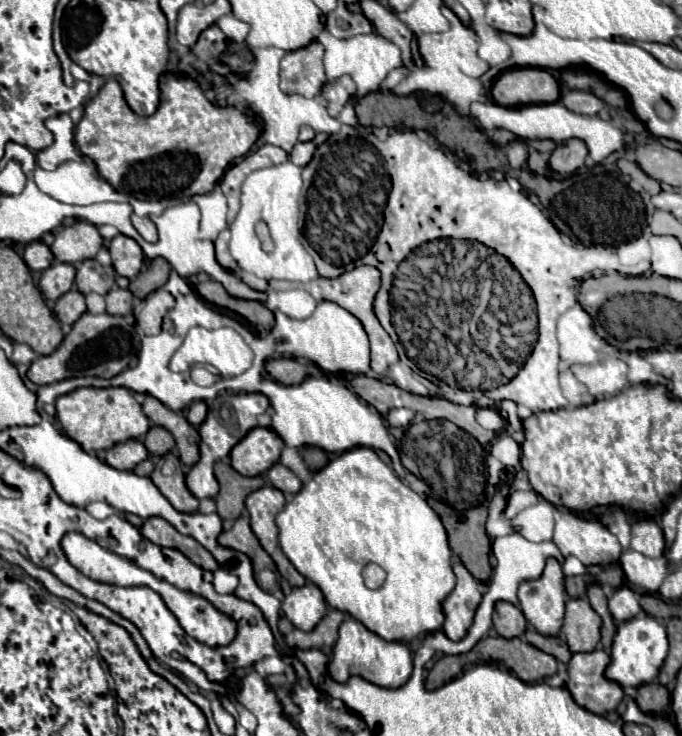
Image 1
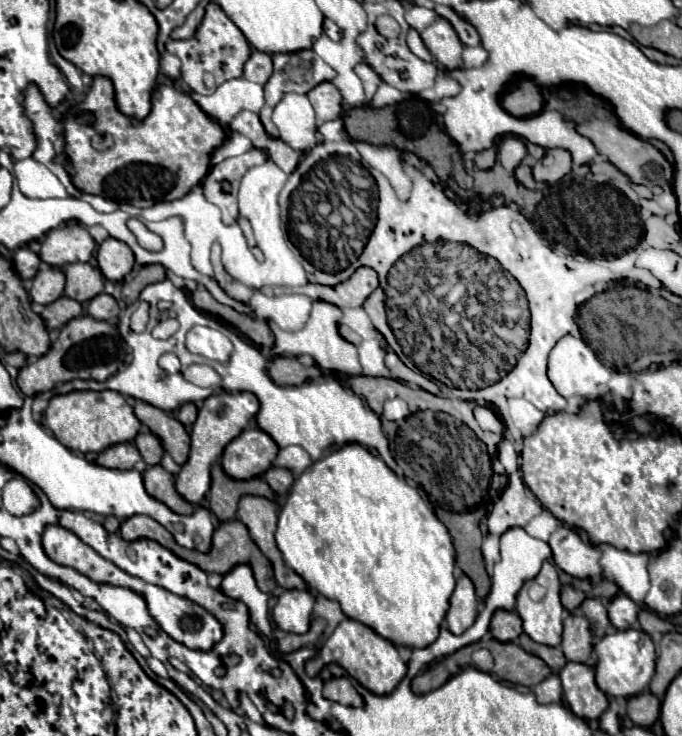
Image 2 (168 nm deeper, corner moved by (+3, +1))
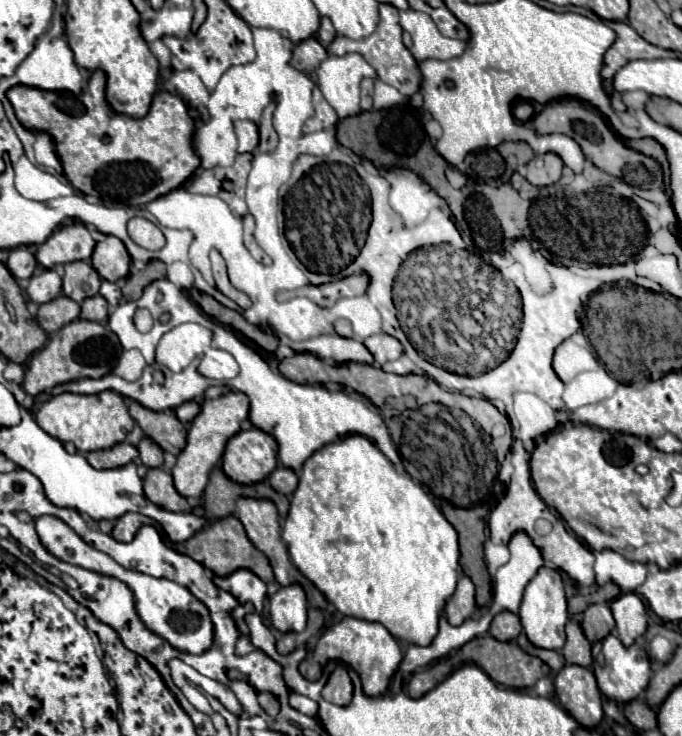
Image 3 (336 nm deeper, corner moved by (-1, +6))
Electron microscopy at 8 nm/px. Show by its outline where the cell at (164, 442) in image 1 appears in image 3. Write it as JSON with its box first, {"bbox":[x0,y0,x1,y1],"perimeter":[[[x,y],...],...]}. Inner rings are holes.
{"bbox":[137,436,163,468],"perimeter":[[[143,436],[143,440],[139,442],[137,446],[139,454],[141,454],[141,460],[147,468],[157,468],[163,464],[163,450],[159,444],[155,444],[149,436]]]}

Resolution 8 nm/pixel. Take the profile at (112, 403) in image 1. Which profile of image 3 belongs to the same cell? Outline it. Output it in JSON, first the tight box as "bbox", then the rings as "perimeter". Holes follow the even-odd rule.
{"bbox":[35,390,135,452],"perimeter":[[[105,390],[89,396],[71,394],[71,392],[53,396],[39,410],[35,410],[35,420],[39,422],[39,426],[43,426],[43,430],[47,430],[47,434],[59,438],[61,442],[73,442],[81,452],[105,450],[119,442],[125,442],[127,434],[135,426],[135,420],[131,418],[123,402],[123,396],[113,390]]]}

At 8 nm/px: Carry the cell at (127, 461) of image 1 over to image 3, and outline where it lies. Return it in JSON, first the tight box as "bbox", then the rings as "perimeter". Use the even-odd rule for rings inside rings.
{"bbox":[87,442,139,468],"perimeter":[[[121,442],[113,448],[107,448],[107,450],[89,452],[87,460],[93,468],[119,468],[119,466],[133,462],[137,456],[139,456],[139,450],[133,444]]]}

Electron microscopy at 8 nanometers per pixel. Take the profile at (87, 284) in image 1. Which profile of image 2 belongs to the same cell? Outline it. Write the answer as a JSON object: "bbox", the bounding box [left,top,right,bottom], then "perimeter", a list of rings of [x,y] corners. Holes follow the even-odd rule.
{"bbox":[63,263,103,303],"perimeter":[[[69,263],[63,269],[65,273],[65,295],[85,303],[103,291],[103,275],[97,267],[89,263]]]}

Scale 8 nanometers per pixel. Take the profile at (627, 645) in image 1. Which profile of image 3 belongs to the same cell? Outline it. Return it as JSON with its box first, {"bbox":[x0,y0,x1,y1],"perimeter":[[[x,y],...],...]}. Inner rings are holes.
{"bbox":[593,634,651,702],"perimeter":[[[609,634],[601,642],[597,656],[593,656],[593,674],[597,678],[599,690],[607,698],[617,700],[617,702],[629,702],[629,700],[639,698],[645,692],[649,678],[651,678],[651,662],[649,662],[643,646],[639,646],[637,642],[631,644],[631,646],[625,646],[615,634]]]}

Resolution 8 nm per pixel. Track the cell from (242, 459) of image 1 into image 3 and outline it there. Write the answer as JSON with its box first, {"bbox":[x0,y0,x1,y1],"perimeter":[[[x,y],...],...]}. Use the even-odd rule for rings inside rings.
{"bbox":[223,428,277,484],"perimeter":[[[249,428],[235,434],[223,454],[223,472],[239,484],[265,480],[277,468],[277,442],[271,434]]]}

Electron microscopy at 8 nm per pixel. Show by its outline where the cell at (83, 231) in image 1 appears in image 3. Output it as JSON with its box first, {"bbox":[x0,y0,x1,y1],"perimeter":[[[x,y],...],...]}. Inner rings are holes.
{"bbox":[37,222,95,268],"perimeter":[[[75,222],[71,226],[57,228],[47,242],[37,248],[37,262],[43,268],[51,268],[55,264],[67,264],[75,260],[89,260],[95,248],[95,240],[85,224]]]}

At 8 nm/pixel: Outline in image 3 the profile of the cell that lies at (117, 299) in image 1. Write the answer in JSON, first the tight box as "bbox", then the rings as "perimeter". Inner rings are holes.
{"bbox":[79,294,109,322],"perimeter":[[[101,294],[91,296],[91,298],[83,300],[79,316],[87,318],[87,320],[93,320],[93,322],[103,322],[103,320],[109,318],[109,304]]]}

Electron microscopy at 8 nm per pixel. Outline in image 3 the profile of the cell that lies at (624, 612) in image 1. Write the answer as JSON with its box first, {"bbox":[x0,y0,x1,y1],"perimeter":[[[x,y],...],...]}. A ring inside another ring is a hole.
{"bbox":[609,592,647,646],"perimeter":[[[625,592],[615,598],[609,608],[617,622],[617,634],[625,646],[635,642],[647,630],[647,610],[637,594]]]}

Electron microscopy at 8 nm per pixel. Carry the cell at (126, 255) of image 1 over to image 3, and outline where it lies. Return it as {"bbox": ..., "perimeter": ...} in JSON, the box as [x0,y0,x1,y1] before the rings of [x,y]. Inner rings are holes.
{"bbox":[91,236,131,282],"perimeter":[[[105,236],[105,240],[97,242],[91,256],[91,264],[101,278],[117,282],[129,274],[131,258],[125,244],[117,236]]]}

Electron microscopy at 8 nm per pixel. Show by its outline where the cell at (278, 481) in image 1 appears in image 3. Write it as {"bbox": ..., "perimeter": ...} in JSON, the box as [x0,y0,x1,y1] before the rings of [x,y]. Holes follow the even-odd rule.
{"bbox":[267,466,297,498],"perimeter":[[[285,466],[275,468],[267,480],[277,492],[285,494],[287,498],[295,492],[295,486],[297,486],[297,474],[291,468],[285,468]]]}

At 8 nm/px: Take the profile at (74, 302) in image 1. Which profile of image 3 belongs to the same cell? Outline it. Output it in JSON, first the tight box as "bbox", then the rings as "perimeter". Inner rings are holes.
{"bbox":[37,294,81,332],"perimeter":[[[61,294],[55,300],[39,306],[37,322],[39,322],[39,326],[45,332],[57,332],[67,322],[77,320],[79,318],[79,312],[81,312],[81,306],[75,300],[71,300],[65,294]]]}

